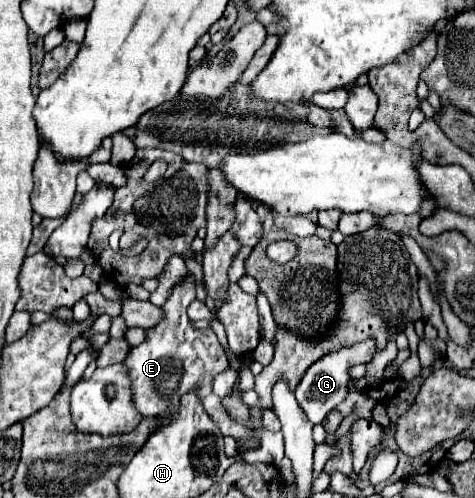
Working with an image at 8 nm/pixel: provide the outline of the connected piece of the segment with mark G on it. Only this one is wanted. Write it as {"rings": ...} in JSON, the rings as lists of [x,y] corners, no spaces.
{"rings":[[[367,338],[365,342],[359,342],[359,344],[353,344],[353,346],[347,346],[347,348],[341,348],[337,352],[331,352],[327,356],[323,356],[321,360],[317,360],[303,376],[303,380],[299,382],[297,386],[297,392],[295,392],[295,398],[299,402],[299,406],[303,408],[305,416],[309,418],[311,424],[321,424],[325,420],[325,416],[335,408],[339,406],[345,396],[347,396],[347,384],[349,384],[349,374],[347,370],[353,366],[353,364],[367,364],[373,354],[375,354],[375,340],[373,338]]]}

